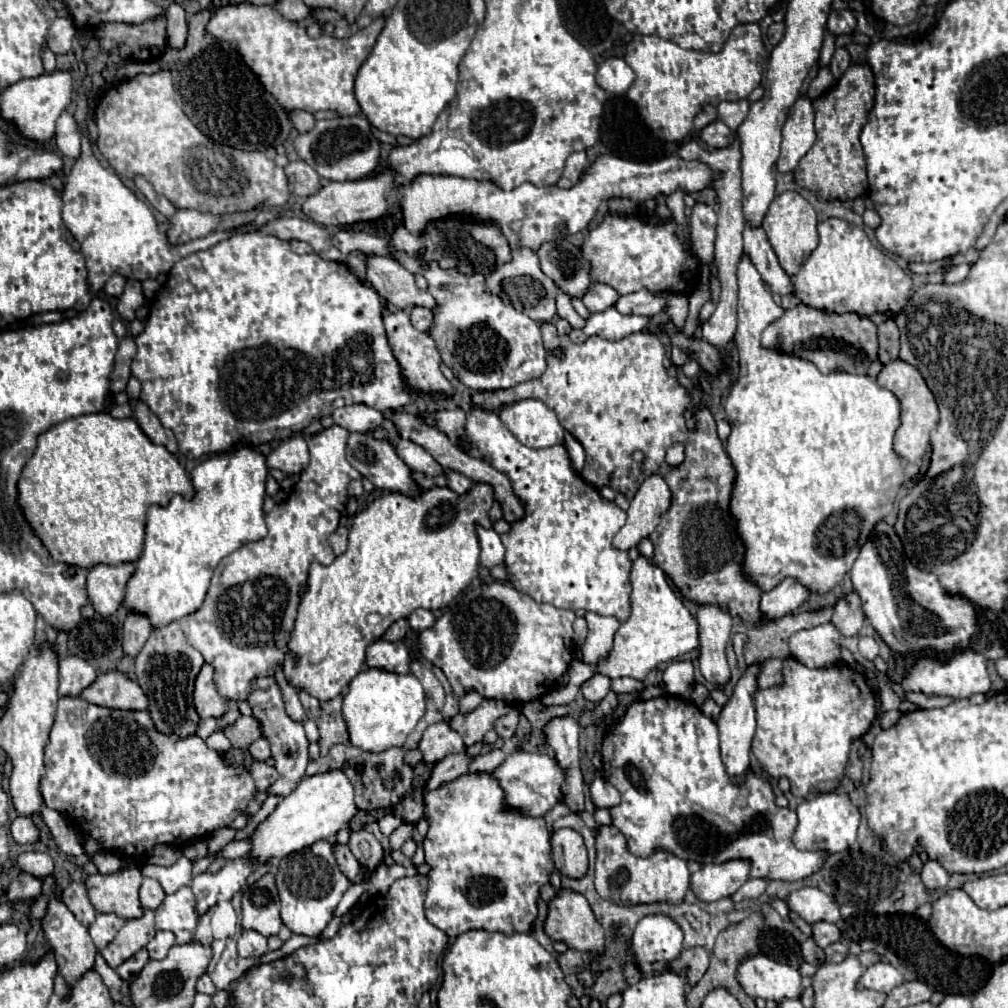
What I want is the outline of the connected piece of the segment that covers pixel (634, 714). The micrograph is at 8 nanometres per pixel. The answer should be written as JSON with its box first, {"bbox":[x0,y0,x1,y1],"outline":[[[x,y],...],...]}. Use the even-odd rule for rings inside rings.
{"bbox":[602,696,826,882],"outline":[[[660,696],[654,700],[640,700],[634,702],[626,714],[610,728],[610,734],[604,738],[602,742],[602,770],[606,780],[620,792],[620,804],[610,808],[610,816],[612,816],[612,824],[626,836],[626,844],[628,850],[634,856],[646,858],[656,850],[664,850],[670,852],[686,862],[696,862],[696,864],[722,864],[728,860],[748,860],[750,862],[750,878],[766,878],[766,880],[786,880],[786,882],[794,882],[794,880],[802,880],[810,874],[814,874],[818,870],[818,864],[822,864],[822,860],[826,860],[824,852],[802,852],[792,844],[792,834],[794,828],[798,824],[796,820],[796,812],[788,810],[788,808],[780,808],[774,802],[774,790],[772,784],[756,774],[752,768],[748,768],[742,776],[742,782],[734,784],[726,772],[726,766],[720,760],[720,746],[718,746],[718,726],[714,724],[714,720],[710,720],[708,716],[704,716],[692,702],[686,702],[682,698],[674,698],[674,696]]]}

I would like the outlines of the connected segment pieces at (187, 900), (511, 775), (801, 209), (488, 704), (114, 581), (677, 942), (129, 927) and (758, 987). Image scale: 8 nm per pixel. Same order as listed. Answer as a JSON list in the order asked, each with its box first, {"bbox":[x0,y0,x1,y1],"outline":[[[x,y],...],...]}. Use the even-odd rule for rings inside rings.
[{"bbox":[156,888,200,944],"outline":[[[180,888],[156,908],[156,930],[170,930],[178,944],[186,944],[194,938],[200,916],[194,908],[196,900],[190,888]]]},{"bbox":[494,750,566,816],"outline":[[[518,750],[518,752],[510,754],[504,760],[504,764],[500,764],[494,770],[494,776],[498,776],[498,780],[506,792],[506,804],[510,804],[510,808],[526,808],[526,812],[530,812],[530,816],[544,816],[558,802],[564,800],[562,786],[566,780],[566,770],[558,764],[556,756]]]},{"bbox":[762,190,818,276],"outline":[[[788,190],[778,194],[766,216],[762,222],[762,228],[766,230],[766,236],[780,260],[780,266],[784,268],[784,272],[788,276],[794,276],[794,272],[798,272],[798,268],[802,268],[806,256],[810,256],[810,252],[818,246],[818,232],[816,232],[816,210],[814,206],[802,198],[798,192]]]},{"bbox":[450,700,510,746],"outline":[[[484,700],[478,708],[474,708],[472,712],[458,712],[450,724],[454,724],[454,728],[458,728],[458,732],[464,738],[466,746],[472,746],[476,742],[480,742],[484,738],[484,734],[494,726],[494,722],[504,716],[510,710],[508,704],[498,702],[498,700]]]},{"bbox":[88,564,134,616],"outline":[[[134,564],[120,566],[94,566],[88,570],[88,598],[94,610],[102,616],[110,616],[124,602],[126,582],[134,574]]]},{"bbox":[630,916,682,974],"outline":[[[646,916],[634,928],[630,950],[640,974],[660,972],[682,952],[682,930],[668,916]]]},{"bbox":[100,910,154,968],"outline":[[[150,910],[144,912],[142,918],[126,920],[118,936],[100,952],[112,968],[118,968],[124,960],[132,958],[138,950],[142,950],[154,938],[154,934],[154,912]]]},{"bbox":[738,956,804,1002],"outline":[[[752,956],[744,960],[738,968],[738,982],[750,998],[764,998],[774,1002],[800,998],[804,992],[802,974],[796,968],[766,956]]]}]

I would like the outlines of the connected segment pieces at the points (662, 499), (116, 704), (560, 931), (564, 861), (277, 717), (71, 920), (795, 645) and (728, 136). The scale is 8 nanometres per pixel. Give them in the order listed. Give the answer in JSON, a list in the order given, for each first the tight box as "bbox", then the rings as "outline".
[{"bbox":[614,476,672,550],"outline":[[[648,476],[630,500],[626,526],[622,526],[614,536],[614,548],[630,550],[642,538],[650,536],[658,526],[662,514],[670,508],[670,498],[672,492],[662,476]]]},{"bbox":[80,670,148,710],"outline":[[[118,670],[100,674],[88,688],[82,690],[80,698],[104,708],[120,708],[120,710],[148,708],[148,698],[142,692],[142,688]]]},{"bbox":[544,890,606,956],"outline":[[[560,890],[560,894],[548,904],[548,918],[546,918],[544,930],[552,940],[566,942],[568,948],[574,948],[574,950],[580,950],[580,952],[596,952],[600,956],[604,954],[604,942],[606,942],[604,928],[596,920],[588,900],[578,892]]]},{"bbox":[552,828,588,878],"outline":[[[572,828],[554,830],[552,856],[560,874],[568,878],[582,878],[588,870],[588,852],[582,834],[578,834]]]},{"bbox":[246,676,308,796],"outline":[[[258,676],[258,678],[254,678],[252,680],[252,690],[250,690],[246,702],[252,708],[252,716],[258,722],[260,734],[270,742],[272,758],[274,758],[276,768],[280,772],[280,780],[270,788],[268,794],[286,796],[304,778],[304,770],[306,770],[306,764],[308,764],[308,740],[306,740],[306,734],[304,734],[302,722],[296,722],[286,714],[284,696],[282,696],[282,690],[280,690],[280,686],[278,686],[274,676]]]},{"bbox":[42,896,96,984],"outline":[[[54,896],[48,900],[48,908],[46,908],[46,914],[42,918],[42,930],[44,930],[44,936],[46,936],[48,944],[54,950],[54,956],[56,956],[56,962],[58,962],[58,968],[60,968],[60,974],[66,978],[68,984],[76,982],[84,972],[88,972],[88,970],[94,968],[96,946],[90,940],[88,928],[84,924],[80,924],[76,920],[76,916],[66,908],[66,904],[60,902]]]},{"bbox":[790,622,842,668],"outline":[[[828,622],[796,632],[790,638],[790,652],[808,668],[828,668],[842,660],[840,640],[840,632]]]},{"bbox":[700,120,734,148],"outline":[[[714,120],[714,122],[710,122],[708,126],[702,128],[700,138],[712,148],[722,148],[722,146],[730,144],[734,134],[730,132],[730,128],[726,128],[726,124],[722,120]]]}]

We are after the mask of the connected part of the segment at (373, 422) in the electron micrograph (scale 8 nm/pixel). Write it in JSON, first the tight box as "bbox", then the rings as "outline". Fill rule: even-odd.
{"bbox":[332,404,384,432],"outline":[[[350,404],[336,408],[332,412],[332,418],[338,426],[350,430],[350,432],[374,432],[384,422],[384,412],[366,406],[366,404]]]}

